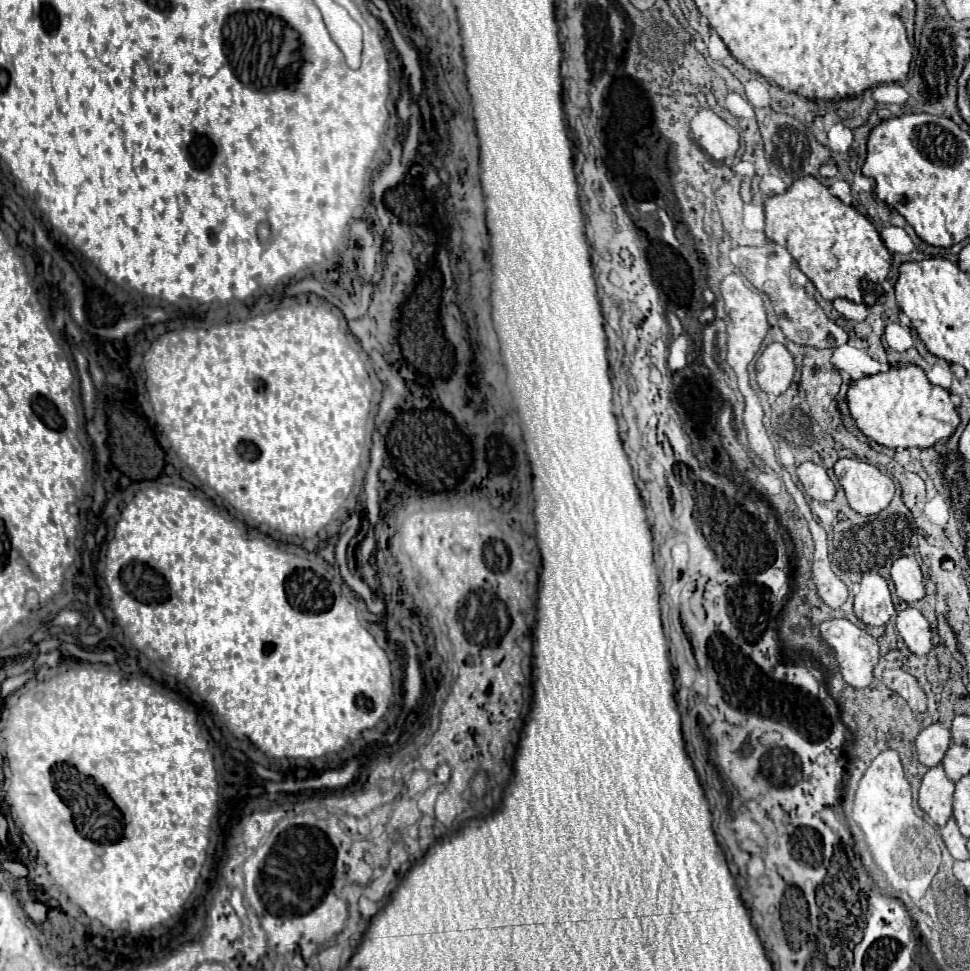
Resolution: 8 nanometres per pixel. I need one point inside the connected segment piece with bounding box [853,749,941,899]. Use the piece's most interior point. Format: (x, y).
(903, 845)

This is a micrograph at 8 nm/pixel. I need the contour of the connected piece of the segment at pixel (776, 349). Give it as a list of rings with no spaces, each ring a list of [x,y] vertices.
[[[771,343],[761,353],[761,361],[755,363],[757,371],[757,385],[767,395],[781,395],[787,391],[787,387],[793,383],[795,375],[795,363],[793,355],[787,351],[783,343]]]

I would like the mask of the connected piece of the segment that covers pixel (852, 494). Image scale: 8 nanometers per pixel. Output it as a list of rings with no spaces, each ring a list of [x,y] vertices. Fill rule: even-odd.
[[[851,457],[839,459],[833,471],[845,491],[849,507],[859,515],[875,515],[891,503],[895,485],[891,477],[875,465]]]

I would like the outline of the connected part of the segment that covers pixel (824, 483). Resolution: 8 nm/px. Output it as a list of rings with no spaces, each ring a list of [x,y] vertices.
[[[805,461],[797,467],[797,477],[805,493],[815,501],[831,501],[835,497],[835,485],[821,465]]]

